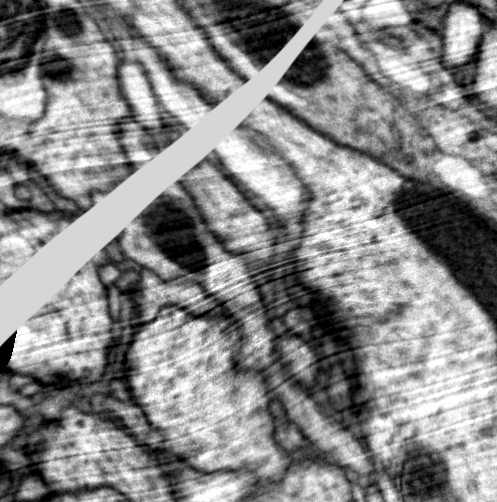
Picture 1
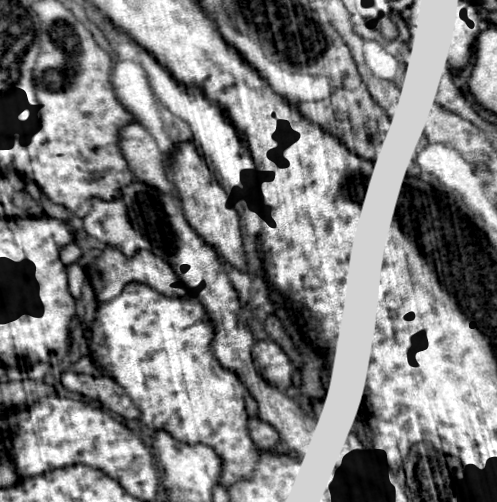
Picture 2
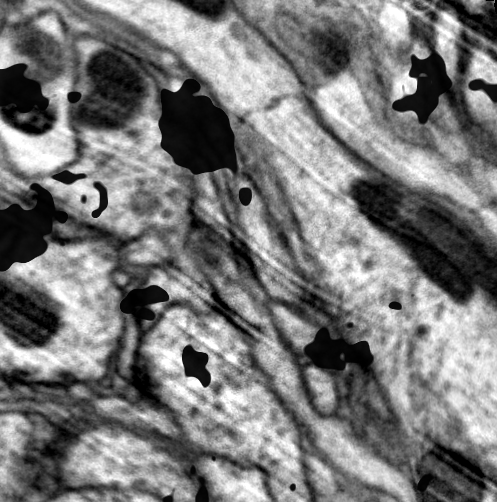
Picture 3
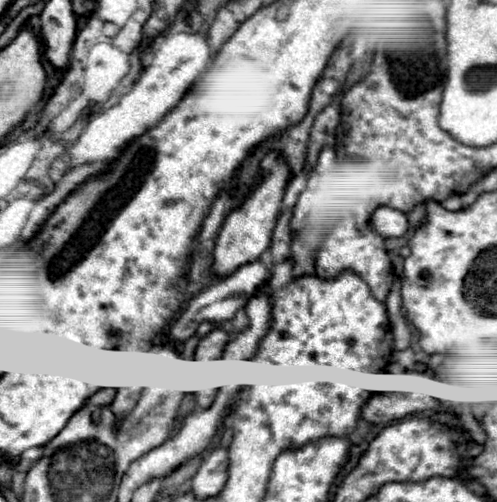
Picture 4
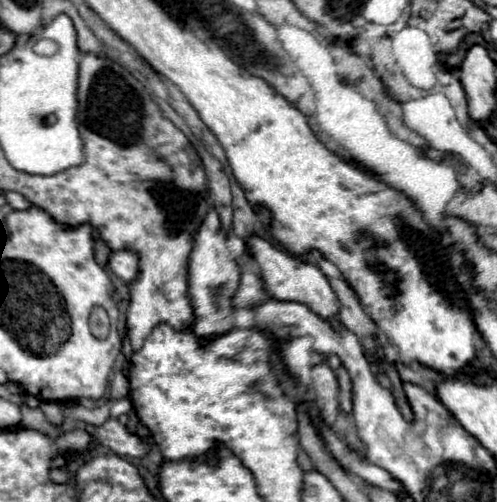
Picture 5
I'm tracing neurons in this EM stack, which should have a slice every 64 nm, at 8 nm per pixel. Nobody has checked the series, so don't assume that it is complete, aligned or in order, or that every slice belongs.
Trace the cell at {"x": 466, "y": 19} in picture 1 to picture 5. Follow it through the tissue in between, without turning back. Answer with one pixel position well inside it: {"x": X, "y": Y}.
{"x": 478, "y": 70}

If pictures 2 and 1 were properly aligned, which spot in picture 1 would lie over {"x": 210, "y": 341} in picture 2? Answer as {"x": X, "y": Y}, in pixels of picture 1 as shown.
{"x": 231, "y": 354}

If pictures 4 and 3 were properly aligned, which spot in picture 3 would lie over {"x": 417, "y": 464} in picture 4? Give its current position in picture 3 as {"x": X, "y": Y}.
{"x": 109, "y": 476}

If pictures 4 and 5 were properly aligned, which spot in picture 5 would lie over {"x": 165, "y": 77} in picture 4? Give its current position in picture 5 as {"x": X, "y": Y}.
{"x": 364, "y": 135}

